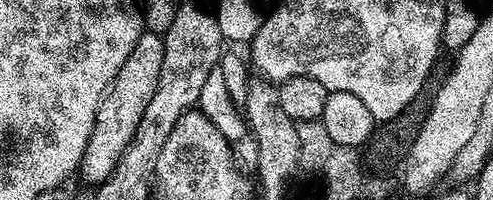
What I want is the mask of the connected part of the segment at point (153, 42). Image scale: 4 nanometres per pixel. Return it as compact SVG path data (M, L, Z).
M143 32L139 40L135 40L135 48L131 48L131 56L123 60L123 68L117 70L113 83L101 98L99 112L95 116L95 128L91 128L91 140L87 140L87 148L81 157L80 177L85 177L92 184L100 184L109 179L115 172L115 164L119 164L119 156L131 144L135 136L135 128L139 128L139 120L143 120L143 112L147 112L147 104L151 104L151 96L155 96L155 88L159 88L159 72L163 68L163 52L165 39L160 33Z

